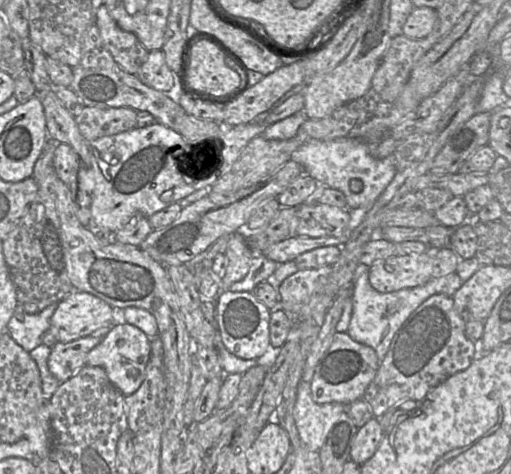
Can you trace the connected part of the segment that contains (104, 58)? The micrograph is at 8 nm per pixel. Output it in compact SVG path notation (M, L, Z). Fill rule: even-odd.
M94 23L88 29L82 47L79 64L72 67L73 80L70 89L81 99L84 106L99 108L133 108L136 111L147 111L157 123L174 128L176 117L187 114L185 110L164 92L144 84L137 75L124 71L113 59L105 46L99 29Z

